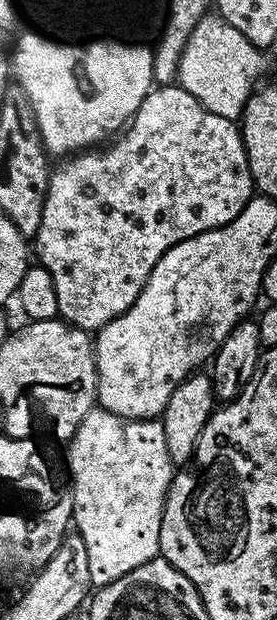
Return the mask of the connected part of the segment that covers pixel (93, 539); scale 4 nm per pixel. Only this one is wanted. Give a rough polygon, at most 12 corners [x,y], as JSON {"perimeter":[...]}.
{"perimeter":[[93,408],[66,443],[92,587],[160,557],[154,418]]}

